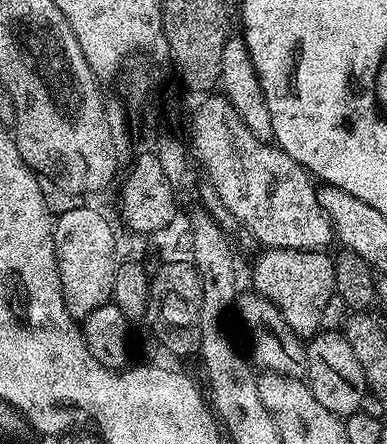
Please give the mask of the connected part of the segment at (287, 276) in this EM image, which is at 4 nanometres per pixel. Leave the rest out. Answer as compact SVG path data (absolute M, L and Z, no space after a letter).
M289 247L261 250L252 267L252 283L256 294L266 297L282 313L286 325L301 340L307 341L322 328L322 311L334 296L335 265L333 256L324 249L303 251Z

